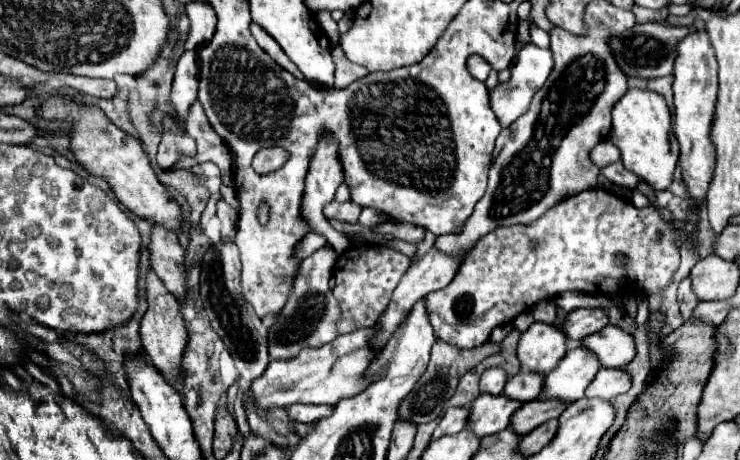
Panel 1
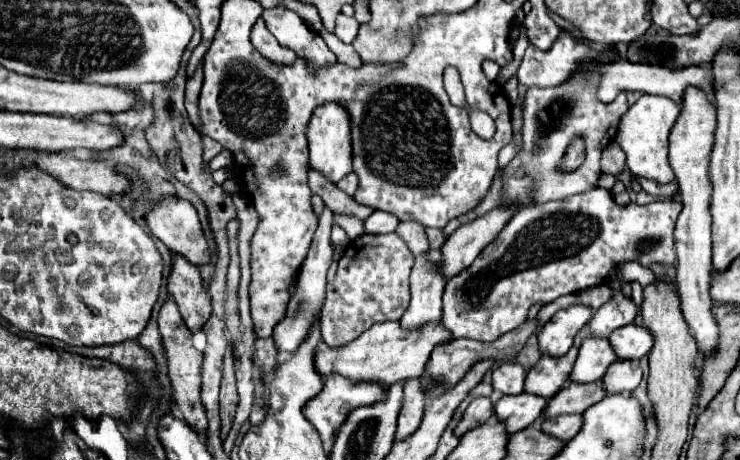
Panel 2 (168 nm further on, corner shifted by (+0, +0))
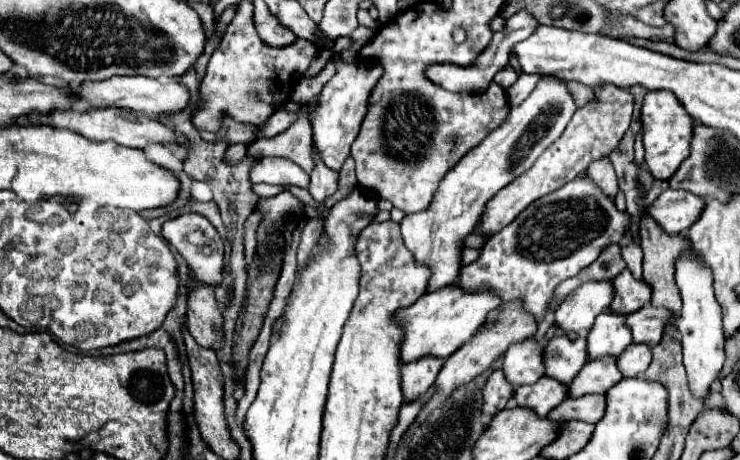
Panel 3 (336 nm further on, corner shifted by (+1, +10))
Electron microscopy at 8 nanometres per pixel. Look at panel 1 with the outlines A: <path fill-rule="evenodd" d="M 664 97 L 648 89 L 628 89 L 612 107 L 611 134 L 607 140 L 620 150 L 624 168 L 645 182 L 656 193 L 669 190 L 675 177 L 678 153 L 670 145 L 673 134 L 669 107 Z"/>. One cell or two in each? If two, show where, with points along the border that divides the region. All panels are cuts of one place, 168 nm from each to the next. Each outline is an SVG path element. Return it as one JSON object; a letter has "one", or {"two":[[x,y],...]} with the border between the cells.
{"A":"one"}

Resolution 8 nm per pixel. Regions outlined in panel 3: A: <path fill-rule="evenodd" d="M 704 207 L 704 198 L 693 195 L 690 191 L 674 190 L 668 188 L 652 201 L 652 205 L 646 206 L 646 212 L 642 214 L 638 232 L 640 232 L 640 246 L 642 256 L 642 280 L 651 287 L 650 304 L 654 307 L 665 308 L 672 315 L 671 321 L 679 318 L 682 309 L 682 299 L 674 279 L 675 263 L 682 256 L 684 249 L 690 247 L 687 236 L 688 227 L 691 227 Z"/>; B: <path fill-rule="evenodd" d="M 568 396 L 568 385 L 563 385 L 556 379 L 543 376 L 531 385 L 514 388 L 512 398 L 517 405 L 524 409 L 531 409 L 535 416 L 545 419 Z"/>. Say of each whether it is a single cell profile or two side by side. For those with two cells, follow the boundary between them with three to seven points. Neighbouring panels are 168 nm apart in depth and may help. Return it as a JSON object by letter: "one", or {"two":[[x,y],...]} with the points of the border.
{"A":{"two":[[644,213],[665,232],[671,234],[684,233]]},"B":"one"}

